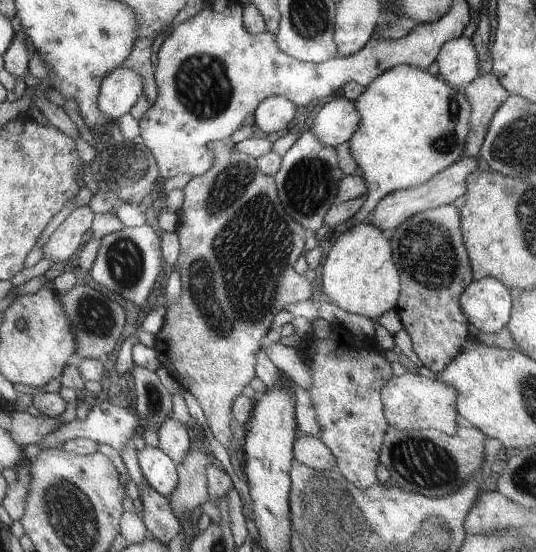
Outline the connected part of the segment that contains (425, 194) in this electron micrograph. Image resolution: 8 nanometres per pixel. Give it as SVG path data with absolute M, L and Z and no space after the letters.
M460 157L454 165L442 169L440 173L430 177L430 181L426 181L426 183L422 183L414 189L402 189L402 191L388 193L386 197L382 197L382 201L378 201L378 205L368 215L366 221L378 229L392 229L392 227L398 229L408 217L414 217L416 213L430 211L430 209L436 209L442 205L452 205L454 199L458 199L460 195L466 195L466 177L478 169L476 163L478 163L478 157Z

